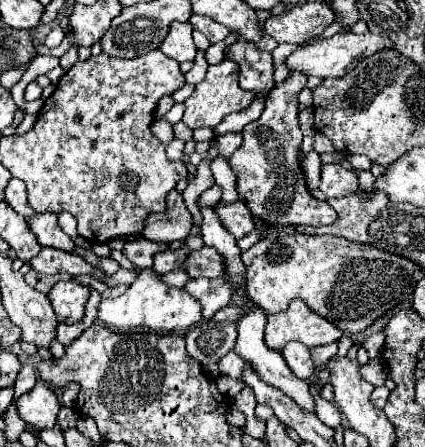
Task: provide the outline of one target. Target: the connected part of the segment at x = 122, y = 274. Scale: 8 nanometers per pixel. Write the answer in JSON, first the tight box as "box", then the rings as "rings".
{"box":[106,267,136,287],"rings":[[[120,267],[120,269],[118,269],[118,271],[116,271],[108,281],[106,281],[106,285],[108,285],[108,287],[114,287],[114,285],[118,285],[118,283],[131,285],[136,279],[136,272]]]}

